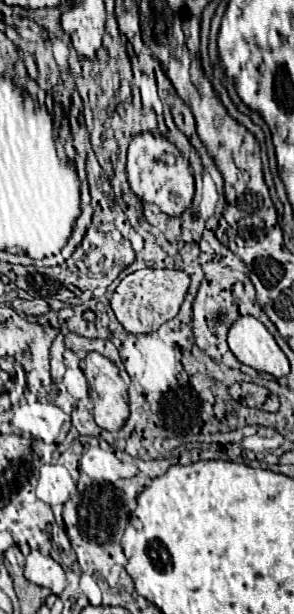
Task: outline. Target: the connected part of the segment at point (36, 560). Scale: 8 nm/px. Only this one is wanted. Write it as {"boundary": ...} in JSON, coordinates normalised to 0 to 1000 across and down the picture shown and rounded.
{"boundary":[[[109,896],[88,906],[88,941],[143,958],[177,961],[177,967],[211,967],[218,954],[224,954],[224,938],[211,922],[177,912],[170,906],[136,902],[129,896]]]}

